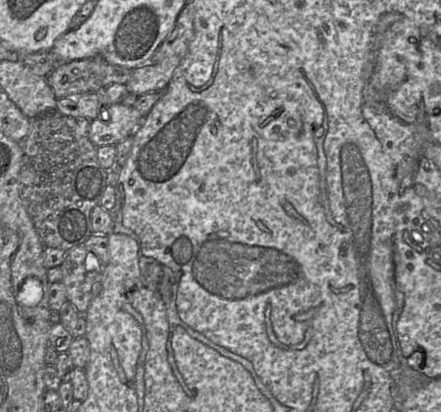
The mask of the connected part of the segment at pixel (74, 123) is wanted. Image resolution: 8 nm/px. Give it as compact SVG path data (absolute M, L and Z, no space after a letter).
M51 111L31 119L30 131L23 141L23 164L20 171L20 196L45 247L65 252L82 245L91 231L91 211L99 205L107 185L107 170L97 159L97 147L89 139L90 120Z

